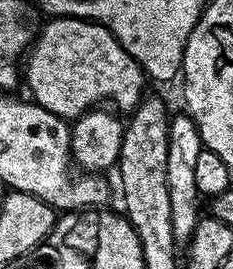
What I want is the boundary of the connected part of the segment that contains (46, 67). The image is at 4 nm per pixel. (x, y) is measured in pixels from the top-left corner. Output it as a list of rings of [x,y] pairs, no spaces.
[[[49,19],[26,53],[22,76],[26,84],[28,80],[30,96],[35,103],[69,122],[83,112],[91,113],[100,106],[95,104],[103,100],[108,103],[105,105],[121,113],[131,113],[146,96],[146,75],[139,62],[123,49],[106,26],[90,19]]]

